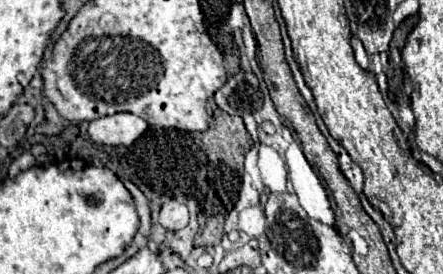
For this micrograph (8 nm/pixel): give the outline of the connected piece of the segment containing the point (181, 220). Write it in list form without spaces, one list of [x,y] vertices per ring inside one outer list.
[[[169,199],[167,203],[163,203],[161,207],[161,215],[159,215],[159,223],[169,229],[169,231],[179,231],[189,223],[189,211],[183,203],[179,203],[177,199]]]

